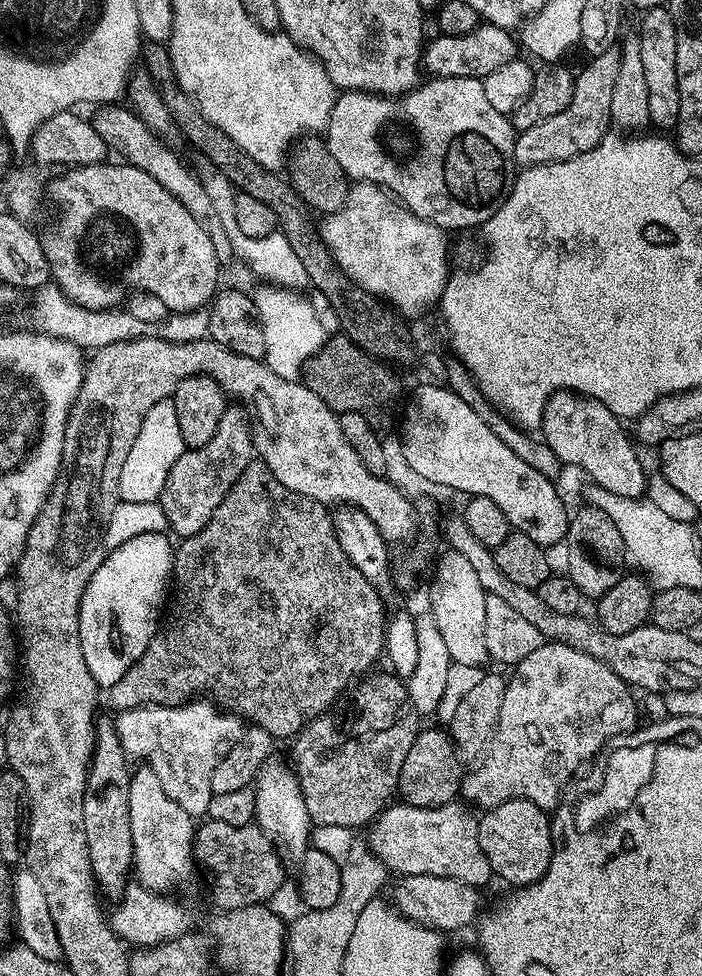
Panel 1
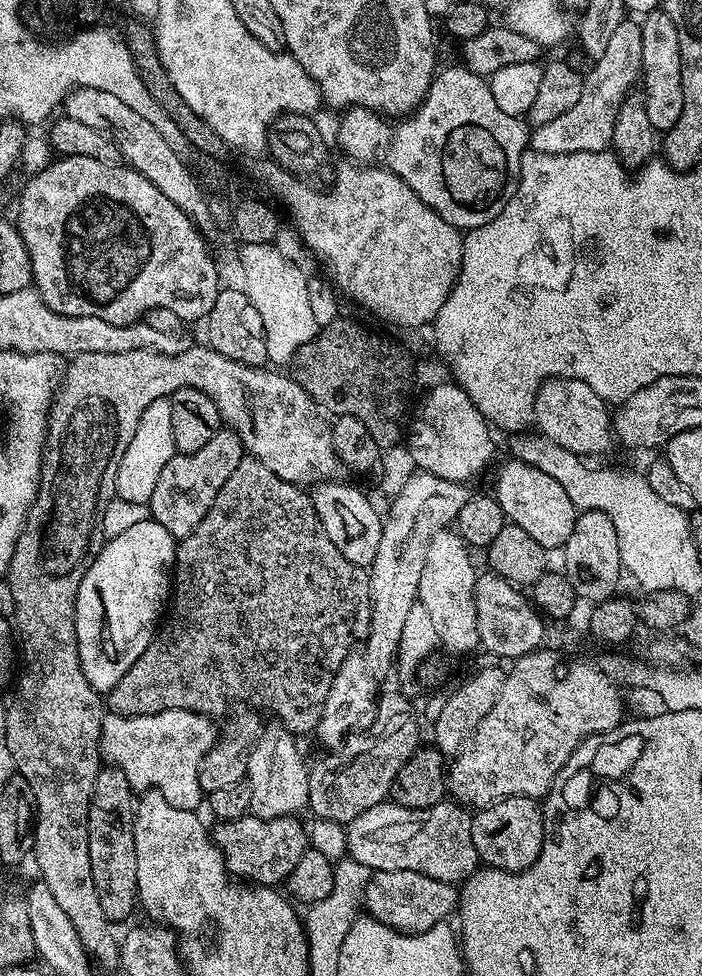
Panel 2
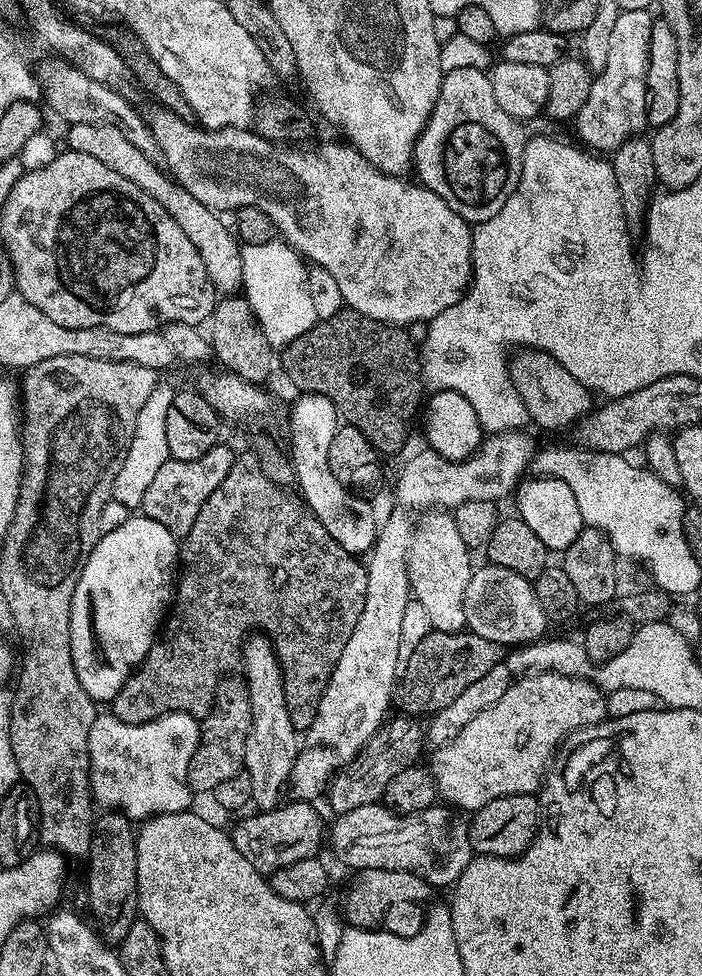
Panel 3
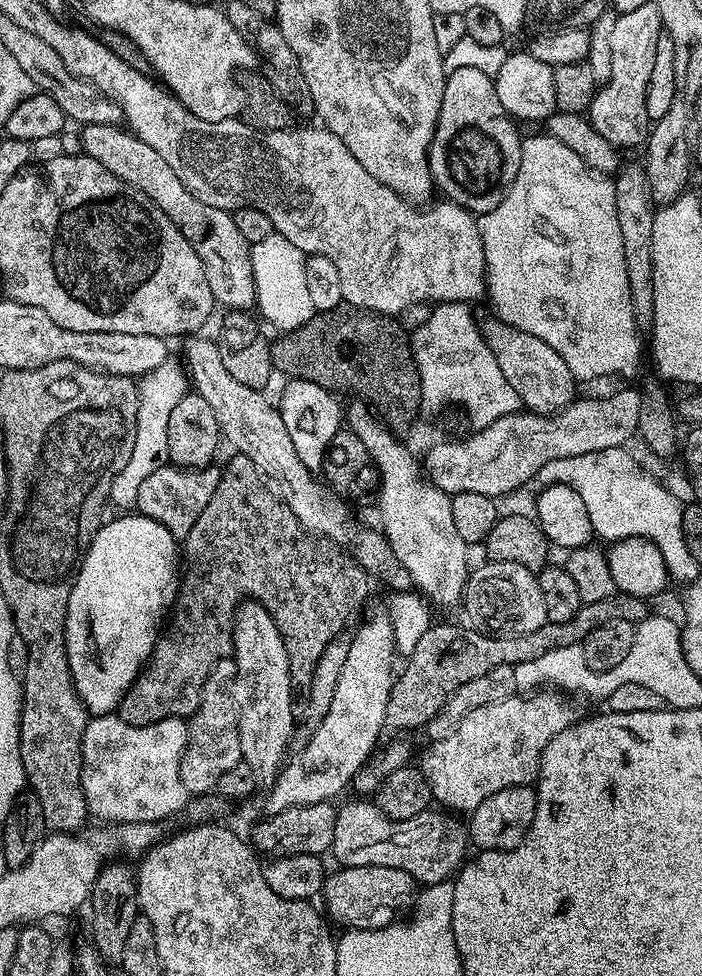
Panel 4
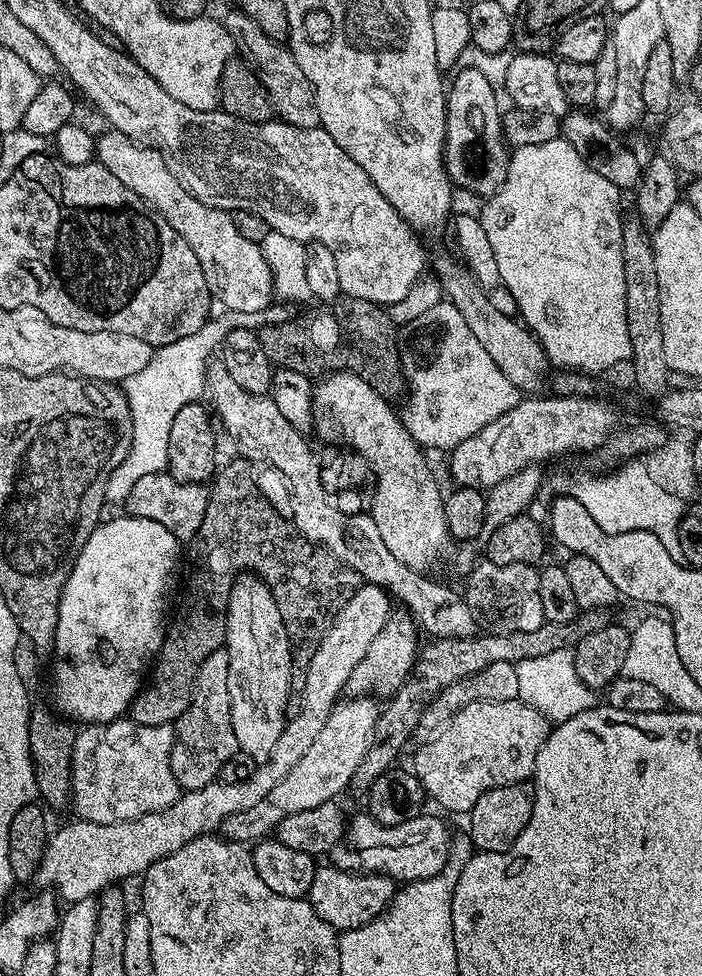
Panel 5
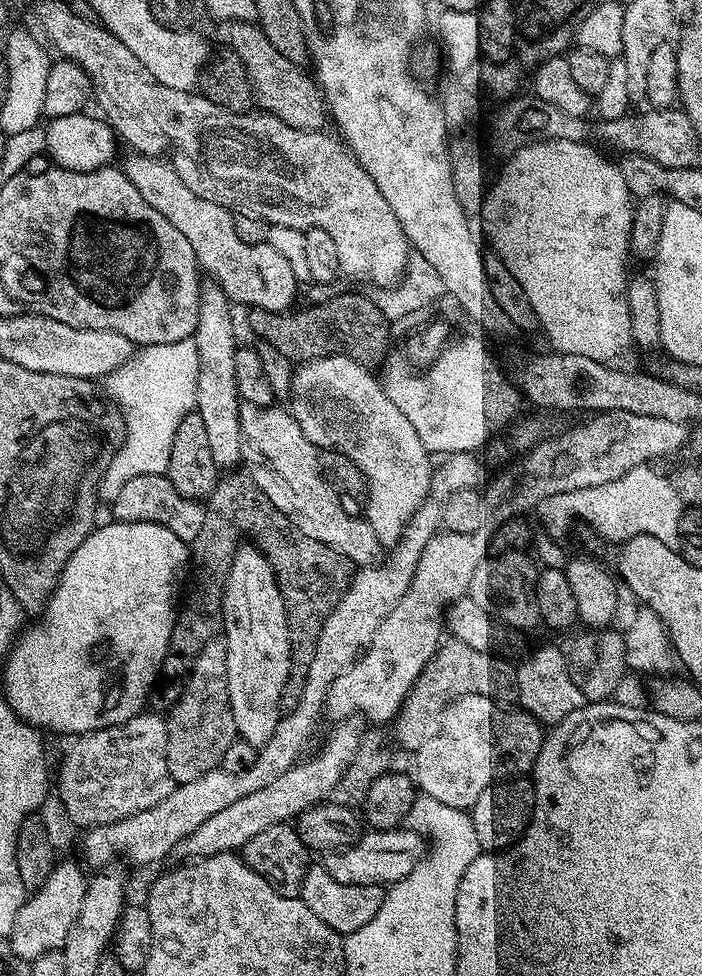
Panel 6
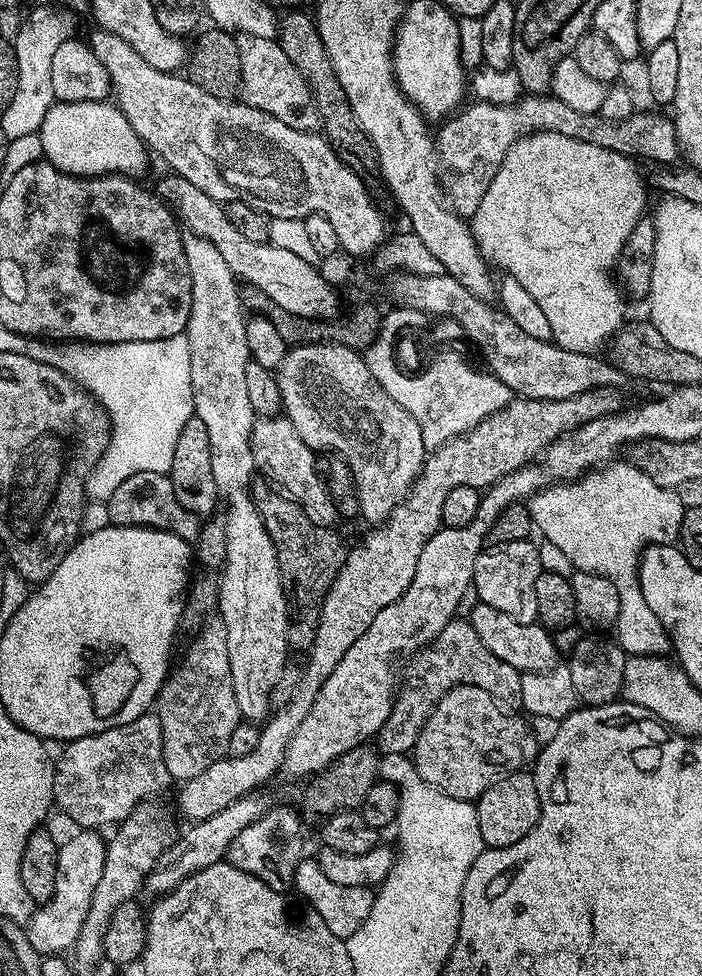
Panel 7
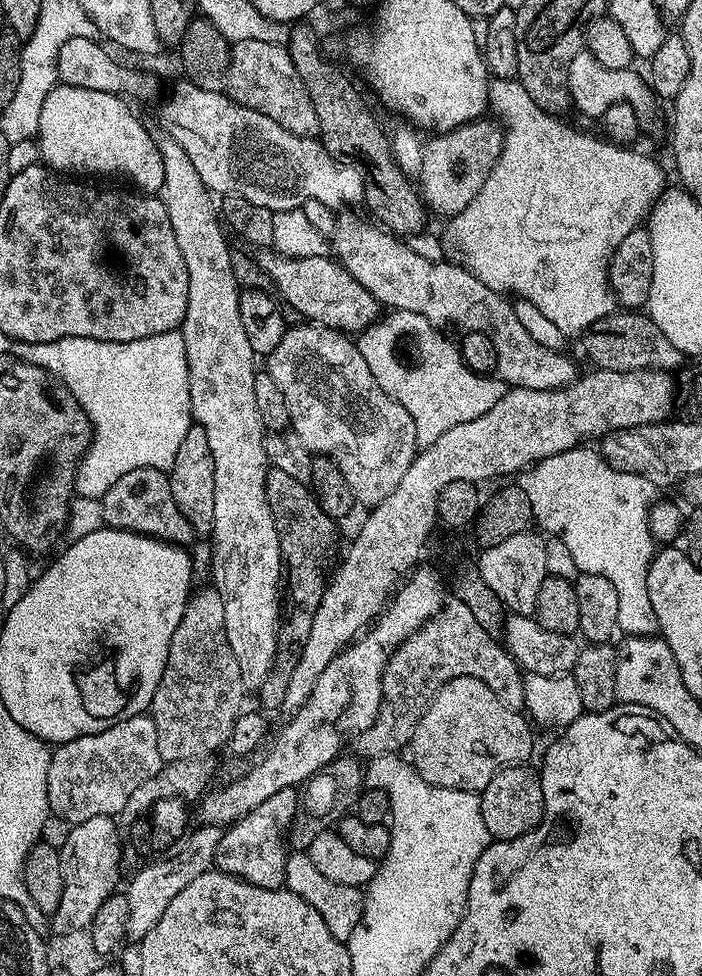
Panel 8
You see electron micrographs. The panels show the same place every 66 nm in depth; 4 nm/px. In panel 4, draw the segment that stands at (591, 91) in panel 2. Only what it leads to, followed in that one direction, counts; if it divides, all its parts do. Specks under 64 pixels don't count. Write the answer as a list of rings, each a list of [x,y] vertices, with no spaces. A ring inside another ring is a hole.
[[[655,2],[621,12],[614,22],[614,30],[610,34],[610,78],[597,87],[586,117],[594,130],[616,149],[643,145],[648,139],[650,121],[646,114],[646,82],[650,82],[654,49],[661,35],[660,11]]]

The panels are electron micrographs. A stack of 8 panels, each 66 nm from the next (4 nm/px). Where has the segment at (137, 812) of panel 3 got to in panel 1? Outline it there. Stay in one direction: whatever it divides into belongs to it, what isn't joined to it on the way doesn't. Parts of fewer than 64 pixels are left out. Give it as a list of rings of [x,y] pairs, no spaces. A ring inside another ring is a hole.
[[[192,698],[187,702],[171,704],[150,704],[136,709],[126,709],[115,717],[118,738],[124,751],[128,753],[133,761],[143,762],[147,767],[154,769],[162,782],[162,790],[186,810],[193,818],[207,817],[212,787],[210,778],[214,774],[214,766],[220,764],[220,760],[236,747],[238,741],[244,737],[246,724],[235,711],[223,712],[215,708],[213,702],[208,698]]]

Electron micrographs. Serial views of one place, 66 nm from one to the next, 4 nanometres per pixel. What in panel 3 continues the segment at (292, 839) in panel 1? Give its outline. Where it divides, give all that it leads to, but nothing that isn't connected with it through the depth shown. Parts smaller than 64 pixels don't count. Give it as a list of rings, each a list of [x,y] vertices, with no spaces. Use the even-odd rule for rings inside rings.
[[[263,634],[247,637],[242,649],[243,670],[252,715],[246,738],[243,771],[250,774],[252,804],[257,809],[267,810],[277,807],[285,799],[296,762],[298,729],[290,722],[290,710],[284,693],[284,673],[280,671],[280,659],[276,657],[276,649],[269,637]]]

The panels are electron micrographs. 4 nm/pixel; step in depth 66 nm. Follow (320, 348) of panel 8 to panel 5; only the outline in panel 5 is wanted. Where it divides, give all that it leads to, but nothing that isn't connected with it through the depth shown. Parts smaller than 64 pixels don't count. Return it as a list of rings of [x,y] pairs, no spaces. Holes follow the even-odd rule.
[[[330,371],[323,378],[315,381],[312,389],[312,411],[314,413],[314,432],[329,445],[343,446],[362,454],[376,475],[376,493],[372,503],[371,515],[374,526],[382,537],[382,543],[389,548],[390,554],[398,562],[406,562],[416,572],[431,573],[432,567],[444,556],[450,545],[446,514],[444,513],[444,496],[432,477],[432,468],[428,465],[425,449],[416,443],[416,439],[406,430],[403,419],[391,408],[393,406],[384,396],[376,392],[374,386],[363,380],[354,372]]]

